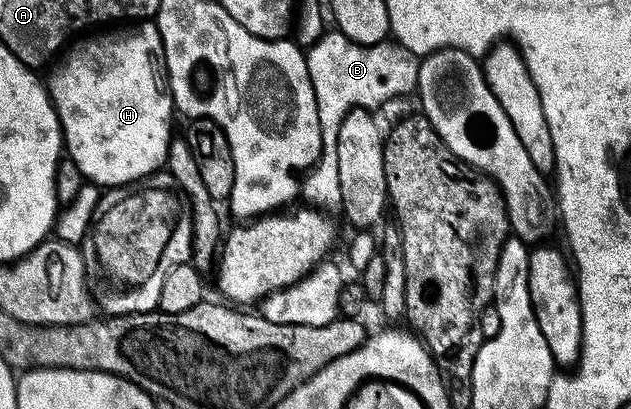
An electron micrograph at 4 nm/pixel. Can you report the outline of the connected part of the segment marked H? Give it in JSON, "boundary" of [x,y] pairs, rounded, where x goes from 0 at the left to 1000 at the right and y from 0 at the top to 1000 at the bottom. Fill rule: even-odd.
{"boundary":[[[225,49],[208,64],[212,64],[208,73],[162,83],[157,93],[143,93],[127,105],[94,156],[79,200],[76,191],[79,242],[86,247],[98,306],[103,374],[108,386],[111,377],[113,391],[124,403],[125,421],[136,433],[132,438],[157,460],[204,457],[236,438],[231,433],[250,413],[255,418],[263,403],[273,335],[269,296],[279,289],[249,51]]]}

